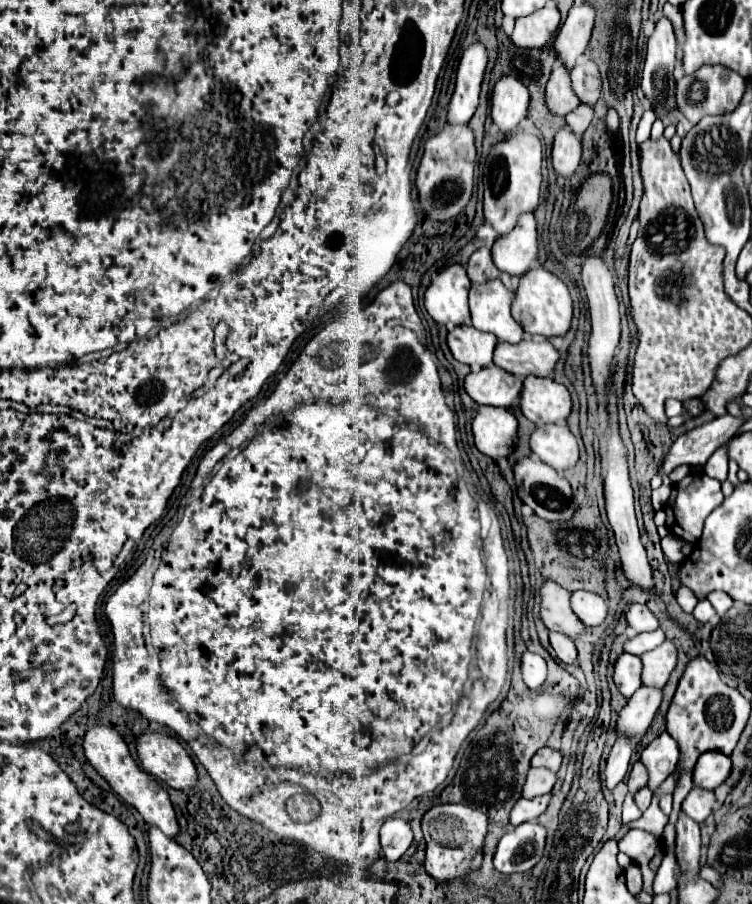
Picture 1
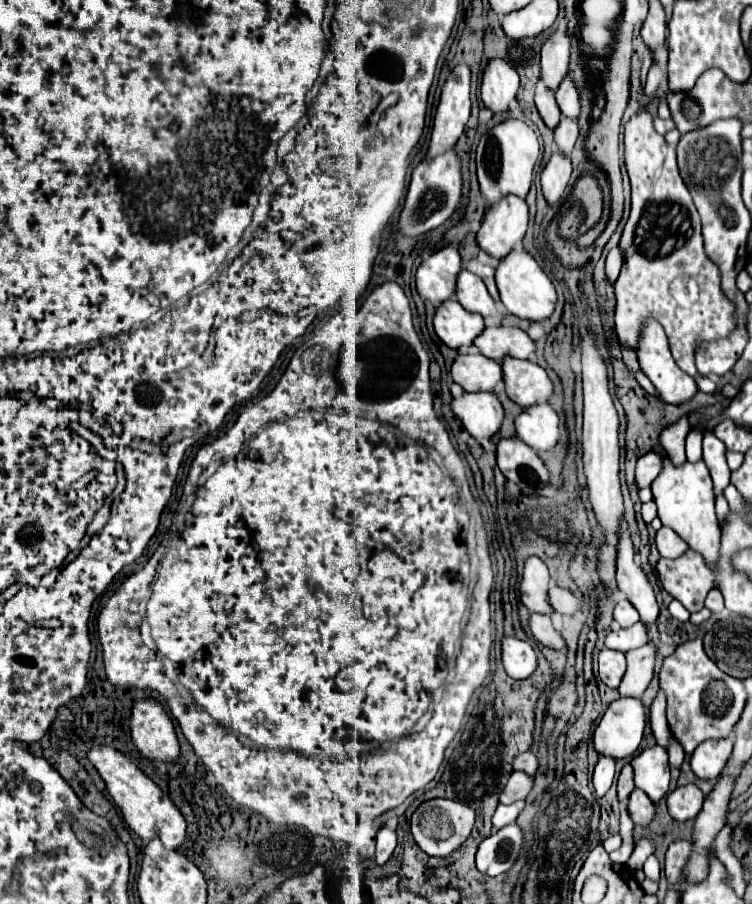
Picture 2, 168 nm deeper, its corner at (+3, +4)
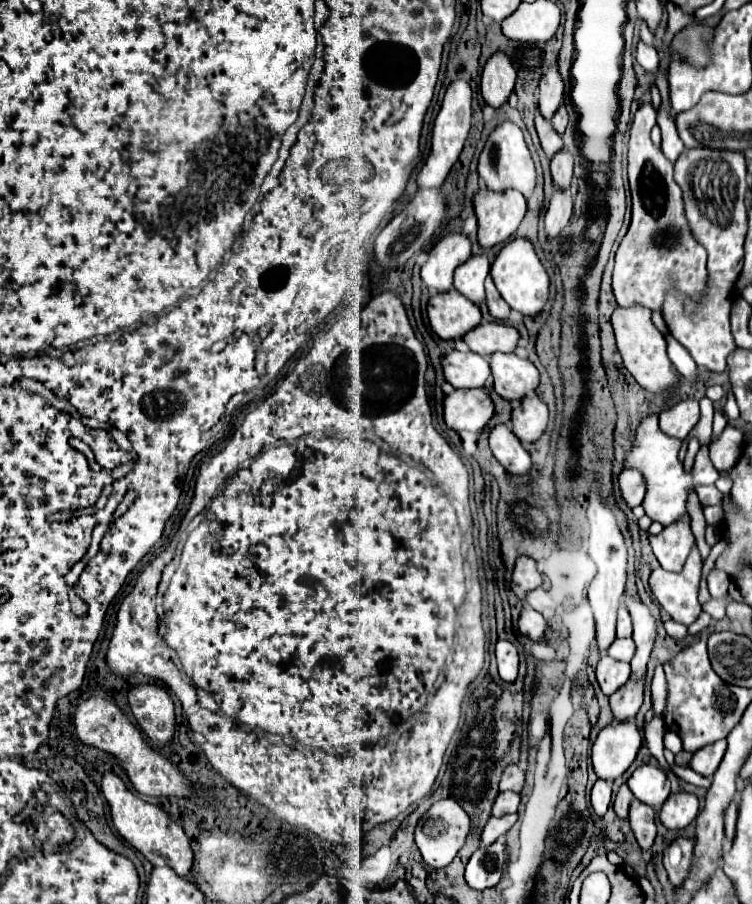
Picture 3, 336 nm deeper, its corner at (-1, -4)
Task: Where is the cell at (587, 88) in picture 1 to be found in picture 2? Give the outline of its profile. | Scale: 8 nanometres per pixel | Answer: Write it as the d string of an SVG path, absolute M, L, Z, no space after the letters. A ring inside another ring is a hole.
M569 76L557 88L555 98L557 98L557 106L561 110L561 116L565 116L565 118L577 118L579 116L579 108L581 108L579 106L579 92L575 88L575 82Z

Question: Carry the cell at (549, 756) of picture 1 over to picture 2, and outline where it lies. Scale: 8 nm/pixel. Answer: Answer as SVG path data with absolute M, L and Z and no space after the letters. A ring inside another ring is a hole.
M523 752L519 754L515 760L513 760L513 770L519 770L519 772L525 772L529 776L535 774L537 770L537 758L533 752Z

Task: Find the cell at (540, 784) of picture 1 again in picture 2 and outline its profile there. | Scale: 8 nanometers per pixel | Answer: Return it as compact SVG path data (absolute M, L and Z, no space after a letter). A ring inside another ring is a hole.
M513 772L511 776L509 776L509 782L507 782L507 786L503 788L503 792L501 792L501 804L513 804L515 800L523 800L529 792L531 792L531 788L533 788L533 778L531 776L527 776L525 772Z

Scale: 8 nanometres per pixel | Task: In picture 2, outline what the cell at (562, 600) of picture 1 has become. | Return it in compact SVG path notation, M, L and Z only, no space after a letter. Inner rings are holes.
M529 556L525 560L523 578L519 584L519 598L529 608L529 612L539 612L539 614L553 612L553 608L547 602L547 588L549 588L547 566L537 556Z

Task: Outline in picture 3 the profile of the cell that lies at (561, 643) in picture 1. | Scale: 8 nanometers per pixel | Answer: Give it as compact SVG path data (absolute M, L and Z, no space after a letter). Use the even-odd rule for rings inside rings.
M525 604L519 616L519 632L531 638L533 642L539 642L545 636L545 630L547 630L545 618L539 612L535 612L531 606Z

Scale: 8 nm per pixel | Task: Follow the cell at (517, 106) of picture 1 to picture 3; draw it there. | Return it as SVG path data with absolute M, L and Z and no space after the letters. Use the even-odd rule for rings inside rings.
M503 52L493 54L487 60L481 74L483 100L493 108L501 108L513 92L515 80L517 80L517 72L509 62L509 58Z

